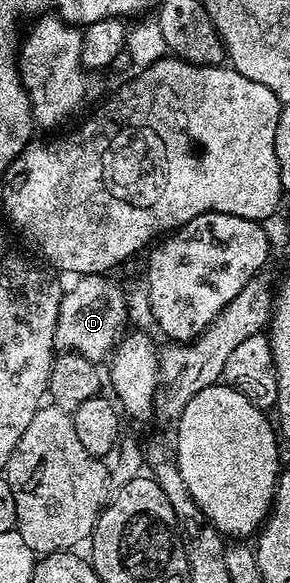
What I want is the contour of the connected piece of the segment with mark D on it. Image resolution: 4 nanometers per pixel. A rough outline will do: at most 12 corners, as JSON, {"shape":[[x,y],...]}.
{"shape":[[106,274],[64,292],[55,349],[105,361],[127,331],[126,296]]}

